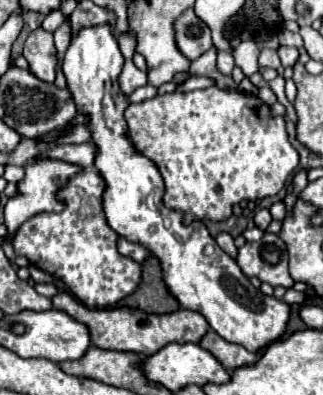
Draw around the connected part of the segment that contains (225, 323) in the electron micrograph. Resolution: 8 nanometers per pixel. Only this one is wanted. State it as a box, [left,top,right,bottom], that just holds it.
[62,23,290,353]

